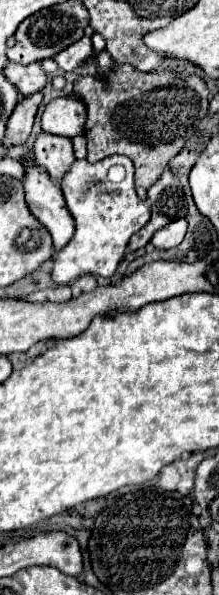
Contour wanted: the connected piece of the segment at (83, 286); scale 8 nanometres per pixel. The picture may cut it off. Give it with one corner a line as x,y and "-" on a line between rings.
81,276
71,284
71,288
73,288
73,296
79,296
81,292
89,292
97,288
97,280
93,276

